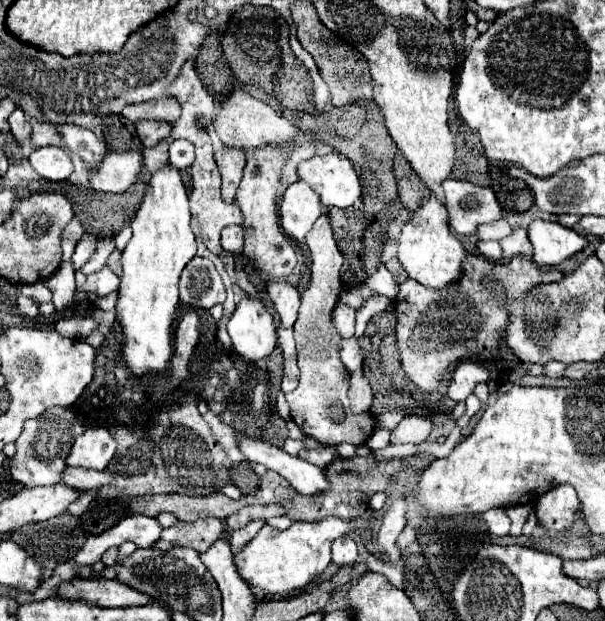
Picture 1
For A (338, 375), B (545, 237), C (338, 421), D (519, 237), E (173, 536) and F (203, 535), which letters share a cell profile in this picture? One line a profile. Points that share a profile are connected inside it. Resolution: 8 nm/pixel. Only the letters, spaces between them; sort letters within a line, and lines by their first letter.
A C
B
D
E F

